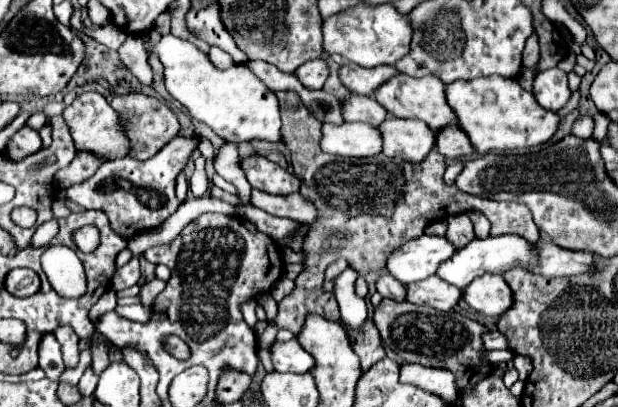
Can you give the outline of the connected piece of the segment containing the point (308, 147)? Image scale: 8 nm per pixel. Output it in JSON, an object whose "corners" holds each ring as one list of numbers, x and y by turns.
{"corners":[[276,91,276,97,280,103,282,137,288,143,290,163,298,179,302,179,300,193,306,199,312,199,312,203,316,203,316,211,320,211,320,215,308,223,308,233,304,235,304,269,296,277,296,289,278,303,278,329,290,329,298,335,306,313,340,321,334,295,322,289,326,267,344,257,359,272,384,269,388,255,404,241,420,237,424,227,432,221,478,209,492,223,492,235,520,235,530,243,540,239,540,231,534,225,528,207,520,203,482,199,460,191,456,185,446,185,446,159,436,149,432,149,420,163,404,163,404,159,388,159,380,153,364,159,348,159,348,167,326,167,336,157,322,153,318,147,322,123,310,115,294,91]]}

